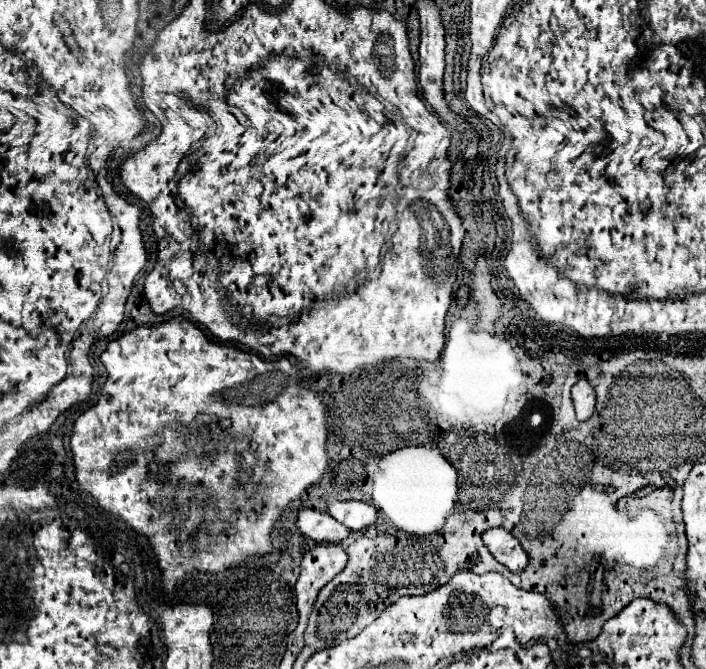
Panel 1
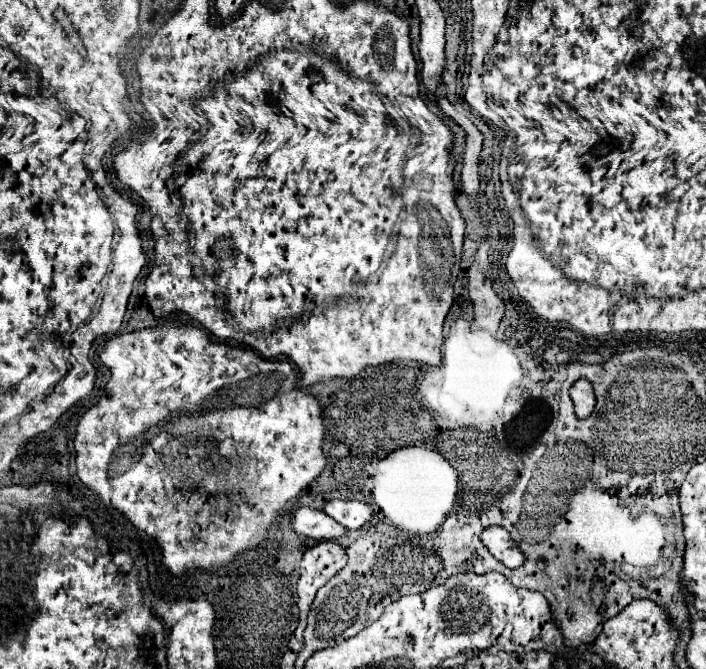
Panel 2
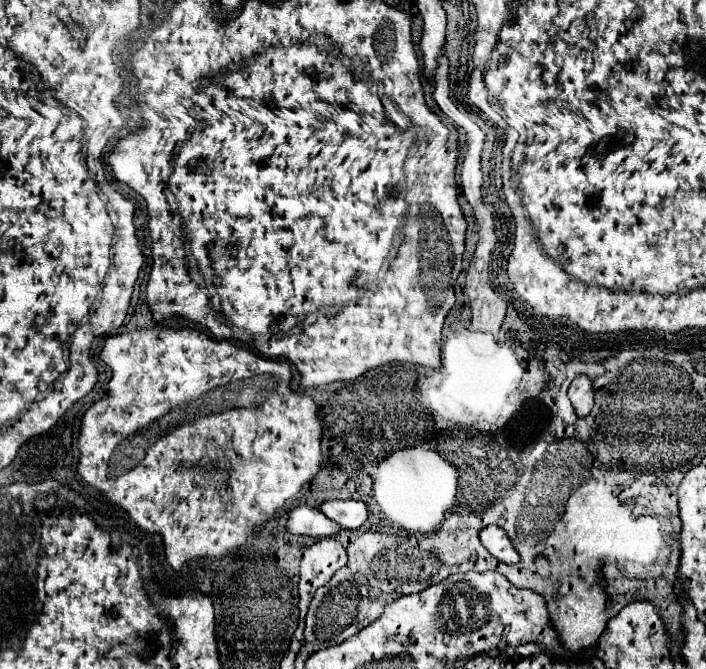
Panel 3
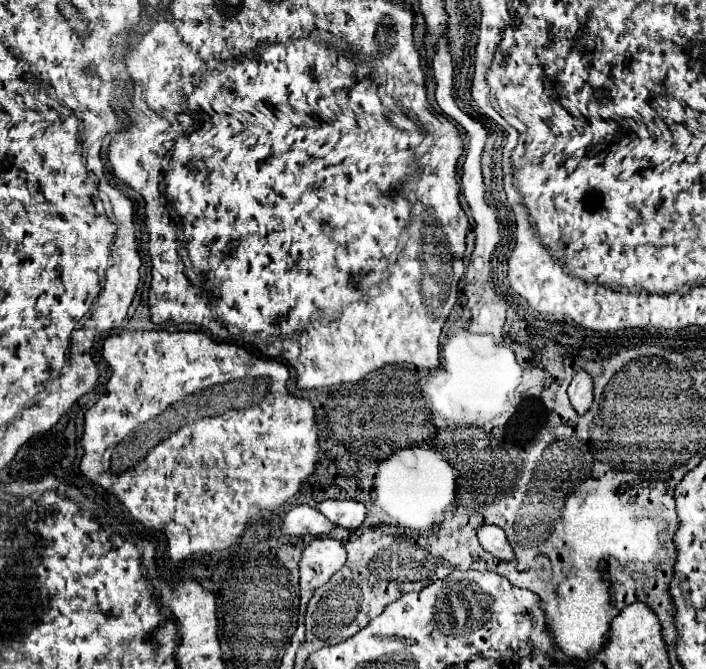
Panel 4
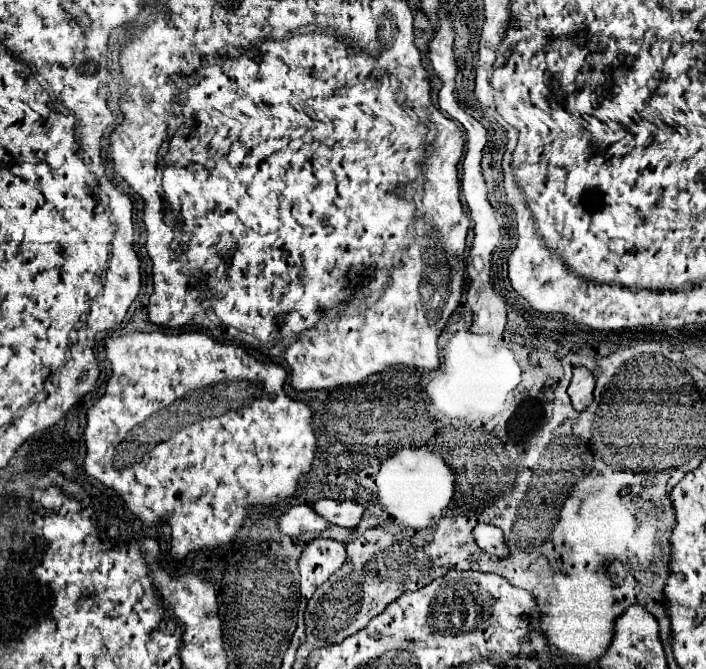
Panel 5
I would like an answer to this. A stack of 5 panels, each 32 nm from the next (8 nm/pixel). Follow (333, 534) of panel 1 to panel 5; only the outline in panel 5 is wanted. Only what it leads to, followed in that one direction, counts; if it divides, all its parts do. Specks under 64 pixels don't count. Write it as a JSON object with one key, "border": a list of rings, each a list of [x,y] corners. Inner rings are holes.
{"border":[[[306,504],[292,506],[278,518],[278,530],[286,536],[298,536],[298,532],[320,532],[328,526],[330,524]]]}

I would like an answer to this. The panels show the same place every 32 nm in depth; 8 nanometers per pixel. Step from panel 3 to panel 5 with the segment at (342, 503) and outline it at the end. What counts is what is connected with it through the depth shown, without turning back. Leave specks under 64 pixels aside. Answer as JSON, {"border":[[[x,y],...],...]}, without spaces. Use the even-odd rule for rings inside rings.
{"border":[[[316,500],[312,504],[314,512],[324,516],[330,524],[336,524],[336,526],[346,526],[346,528],[354,528],[358,526],[360,518],[362,518],[362,512],[364,512],[364,506],[358,504],[358,502],[352,502],[352,500],[344,500],[344,502],[338,502],[338,500]]]}

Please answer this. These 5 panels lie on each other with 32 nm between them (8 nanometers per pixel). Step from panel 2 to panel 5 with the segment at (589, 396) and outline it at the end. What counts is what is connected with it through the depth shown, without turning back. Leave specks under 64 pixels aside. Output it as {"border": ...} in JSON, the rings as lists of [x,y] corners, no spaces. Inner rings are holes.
{"border":[[[574,366],[574,374],[568,386],[568,396],[572,400],[572,406],[582,412],[592,404],[592,392],[594,392],[594,376],[584,366]]]}

